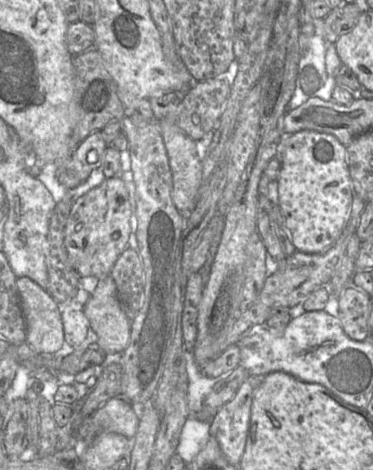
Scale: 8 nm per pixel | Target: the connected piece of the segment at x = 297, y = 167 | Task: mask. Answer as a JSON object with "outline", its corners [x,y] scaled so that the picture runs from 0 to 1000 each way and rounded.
{"outline":[[[810,277],[753,296],[740,338],[753,345],[743,434],[796,534],[855,540],[914,500],[949,421],[928,311],[877,283]]]}

